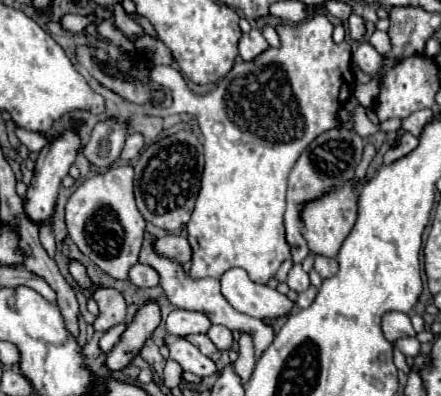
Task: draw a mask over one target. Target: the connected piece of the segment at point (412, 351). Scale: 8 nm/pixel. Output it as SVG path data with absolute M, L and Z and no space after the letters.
M403 337L395 343L395 347L405 355L405 357L415 357L419 353L419 341L415 337Z

